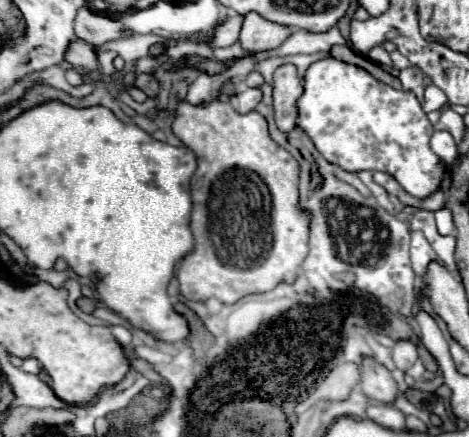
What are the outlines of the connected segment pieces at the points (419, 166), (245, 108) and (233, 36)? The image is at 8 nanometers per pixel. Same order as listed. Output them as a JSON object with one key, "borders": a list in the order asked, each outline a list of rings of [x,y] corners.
{"borders":[[[[328,56],[314,62],[304,74],[304,94],[300,96],[296,106],[298,106],[296,124],[310,136],[318,152],[328,162],[348,172],[382,170],[394,176],[400,182],[400,186],[416,198],[428,198],[432,192],[440,188],[446,164],[442,164],[442,160],[430,148],[430,136],[434,132],[434,126],[426,118],[420,102],[412,92],[394,90],[392,86],[376,80],[364,68]]],[[[248,88],[240,96],[234,96],[230,102],[240,114],[246,114],[246,112],[252,112],[260,100],[262,100],[262,90],[260,88]]],[[[230,12],[230,16],[218,24],[218,28],[214,28],[212,36],[210,36],[210,46],[218,48],[218,46],[230,46],[238,40],[238,32],[242,26],[242,18],[236,12]]]]}

